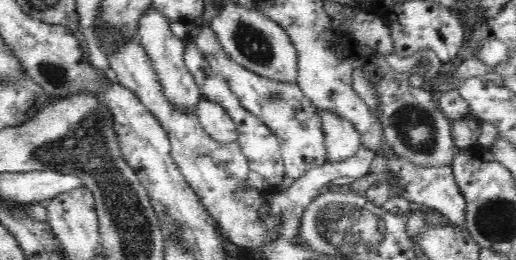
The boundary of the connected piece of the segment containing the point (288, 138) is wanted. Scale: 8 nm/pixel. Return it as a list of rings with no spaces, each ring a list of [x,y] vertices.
[[[205,26],[194,37],[198,48],[206,53],[206,59],[212,70],[218,73],[230,85],[232,92],[240,99],[242,106],[257,116],[267,128],[278,138],[284,165],[285,179],[276,186],[277,190],[287,190],[302,174],[312,168],[323,166],[327,162],[325,137],[322,129],[322,115],[309,98],[302,92],[298,84],[288,84],[281,80],[272,80],[250,72],[247,68],[236,64],[225,52],[211,26]]]

